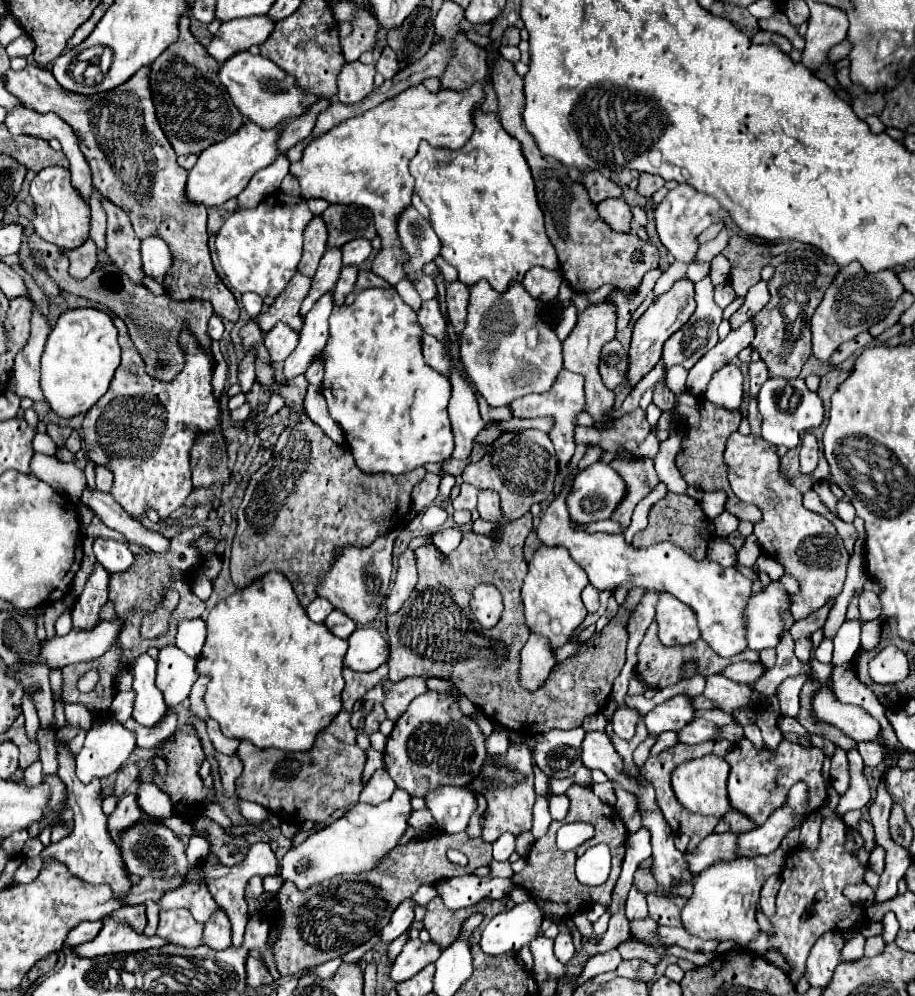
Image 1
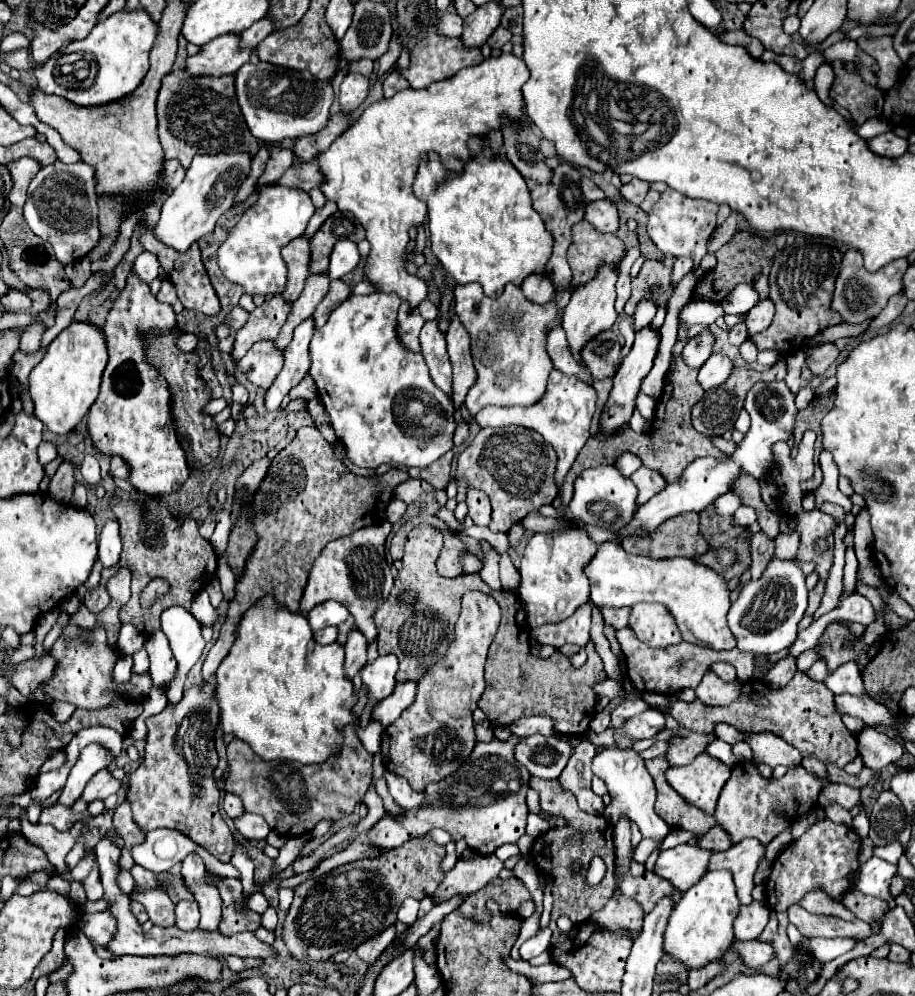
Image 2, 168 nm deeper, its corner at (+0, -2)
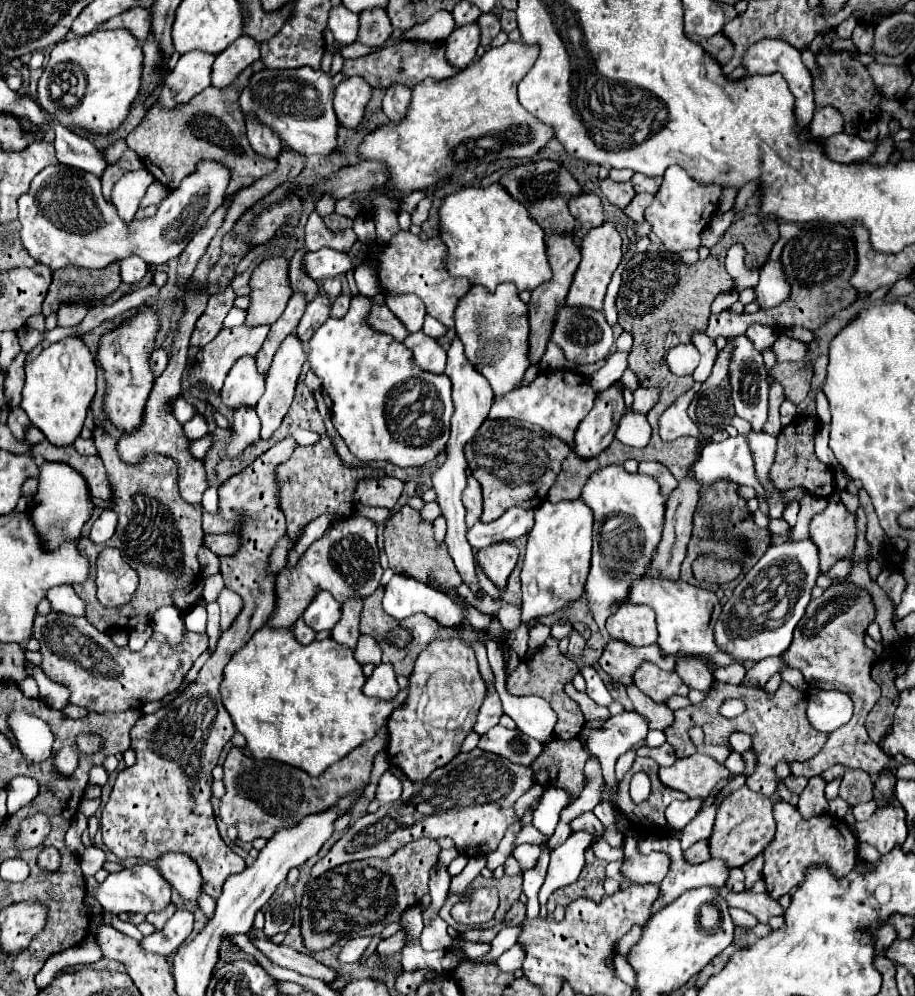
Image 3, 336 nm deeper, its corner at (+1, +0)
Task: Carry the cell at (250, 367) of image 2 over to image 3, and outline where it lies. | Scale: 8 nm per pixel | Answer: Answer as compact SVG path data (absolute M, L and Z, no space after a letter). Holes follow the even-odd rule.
M243 355L243 359L239 359L231 367L225 379L225 385L221 389L223 403L231 409L237 409L239 405L255 407L255 403L263 395L263 383L265 373L259 373L259 369L255 367L255 357Z

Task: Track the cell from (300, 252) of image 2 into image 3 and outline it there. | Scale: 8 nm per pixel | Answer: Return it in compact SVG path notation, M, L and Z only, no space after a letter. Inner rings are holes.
M285 255L261 261L251 275L251 305L247 325L271 325L281 317L293 291L289 285L289 259Z

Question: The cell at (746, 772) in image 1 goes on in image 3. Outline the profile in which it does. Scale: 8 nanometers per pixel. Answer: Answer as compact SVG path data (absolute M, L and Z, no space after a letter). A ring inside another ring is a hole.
M747 785L733 791L717 807L717 817L713 833L709 839L711 857L723 859L729 867L741 867L751 861L755 855L763 853L775 835L775 819L771 815L771 803L763 803L763 795L751 791Z

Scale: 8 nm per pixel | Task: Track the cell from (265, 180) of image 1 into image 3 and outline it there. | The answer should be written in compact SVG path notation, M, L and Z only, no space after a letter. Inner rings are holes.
M253 117L245 119L245 123L247 123L247 139L249 139L251 147L267 159L277 159L283 149L281 139L269 127L257 123Z

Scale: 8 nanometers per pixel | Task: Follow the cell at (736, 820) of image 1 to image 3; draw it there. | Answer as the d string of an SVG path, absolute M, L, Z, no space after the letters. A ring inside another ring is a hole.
M703 839L703 841L697 841L693 847L689 847L685 851L685 859L689 863L701 863L701 861L707 861L711 857L711 849L709 849L709 839Z

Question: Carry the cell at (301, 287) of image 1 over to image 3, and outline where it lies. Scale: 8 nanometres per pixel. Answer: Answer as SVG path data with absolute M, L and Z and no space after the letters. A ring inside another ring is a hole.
M239 325L239 327L231 327L231 329L223 329L211 343L207 343L199 353L197 353L197 363L193 365L191 369L191 381L193 383L203 383L203 385L209 385L211 389L219 391L223 387L223 379L227 377L229 369L233 367L233 363L243 357L243 355L255 355L265 337L269 333L269 325L263 325L263 327L247 327L247 325Z

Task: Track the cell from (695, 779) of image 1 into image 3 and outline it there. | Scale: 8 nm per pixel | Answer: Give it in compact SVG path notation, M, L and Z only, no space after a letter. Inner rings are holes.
M701 753L677 759L675 765L659 769L659 779L663 785L683 791L691 799L707 799L715 785L729 775L731 773L725 765Z

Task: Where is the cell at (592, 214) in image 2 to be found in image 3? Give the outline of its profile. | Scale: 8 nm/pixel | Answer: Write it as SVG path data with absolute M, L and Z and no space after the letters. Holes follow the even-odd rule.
M583 193L575 199L571 199L569 207L571 207L571 215L577 219L577 225L583 227L583 231L601 227L603 221L605 221L603 203L593 193Z

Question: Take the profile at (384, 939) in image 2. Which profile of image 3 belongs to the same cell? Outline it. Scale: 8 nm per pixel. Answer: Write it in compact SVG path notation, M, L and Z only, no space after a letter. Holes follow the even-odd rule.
M359 937L359 939L349 939L343 947L341 947L341 953L339 953L339 961L341 963L355 963L363 957L363 953L367 951L369 943L371 943L373 937Z

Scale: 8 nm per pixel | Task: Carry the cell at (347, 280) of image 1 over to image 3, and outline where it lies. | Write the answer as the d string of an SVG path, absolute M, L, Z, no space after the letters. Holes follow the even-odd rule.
M317 293L315 299L307 305L307 311L297 325L297 337L301 341L309 341L313 331L329 319L329 313L331 313L331 299L325 293Z

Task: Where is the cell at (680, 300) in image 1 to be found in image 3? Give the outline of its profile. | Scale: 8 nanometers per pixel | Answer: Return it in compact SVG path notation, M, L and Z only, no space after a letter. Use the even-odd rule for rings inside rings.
M617 381L597 395L593 409L587 413L587 417L581 421L575 433L577 455L585 459L595 457L603 449L607 449L609 443L615 439L619 421L625 415L623 389L625 385Z

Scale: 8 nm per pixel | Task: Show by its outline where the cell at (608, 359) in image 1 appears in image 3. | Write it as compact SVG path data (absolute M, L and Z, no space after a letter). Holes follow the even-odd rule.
M567 305L557 313L557 321L555 321L555 329L551 335L551 341L557 343L563 351L565 357L571 363L577 365L585 365L585 363L597 363L601 359L607 359L611 345L613 345L613 329L609 327L605 315L601 311L591 311L591 309L569 309Z

